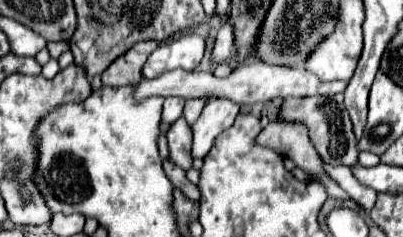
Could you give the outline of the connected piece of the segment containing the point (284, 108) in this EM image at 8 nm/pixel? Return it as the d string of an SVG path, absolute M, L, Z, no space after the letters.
M330 95L330 97L288 97L282 101L278 119L290 121L290 123L304 123L308 127L310 141L324 163L328 165L348 165L352 167L358 159L358 147L356 137L352 133L352 121L348 117L348 111L344 107L342 95Z

